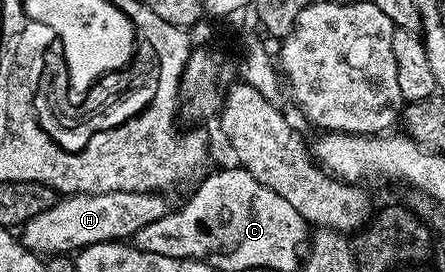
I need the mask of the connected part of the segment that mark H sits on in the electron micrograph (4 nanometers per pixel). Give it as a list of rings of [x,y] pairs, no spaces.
[[[103,191],[75,193],[62,196],[47,211],[39,211],[35,219],[20,226],[19,240],[38,255],[73,255],[95,243],[125,241],[143,231],[147,223],[163,219],[171,211],[171,204],[160,192]]]

